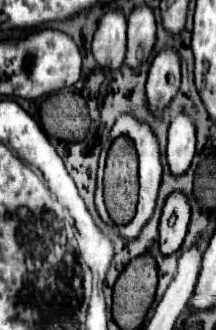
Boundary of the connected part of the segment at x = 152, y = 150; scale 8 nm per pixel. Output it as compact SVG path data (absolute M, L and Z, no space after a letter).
M122 114L122 118L118 118L118 122L114 124L112 132L110 132L110 142L114 142L118 136L128 136L134 144L138 155L138 174L139 174L139 193L134 222L130 222L130 226L126 226L126 230L118 230L118 234L124 240L134 240L140 230L146 226L146 222L152 218L154 214L154 206L156 206L156 196L158 196L158 186L160 186L160 178L162 178L162 164L160 164L160 150L158 150L158 140L152 134L150 126L138 122L134 116Z

